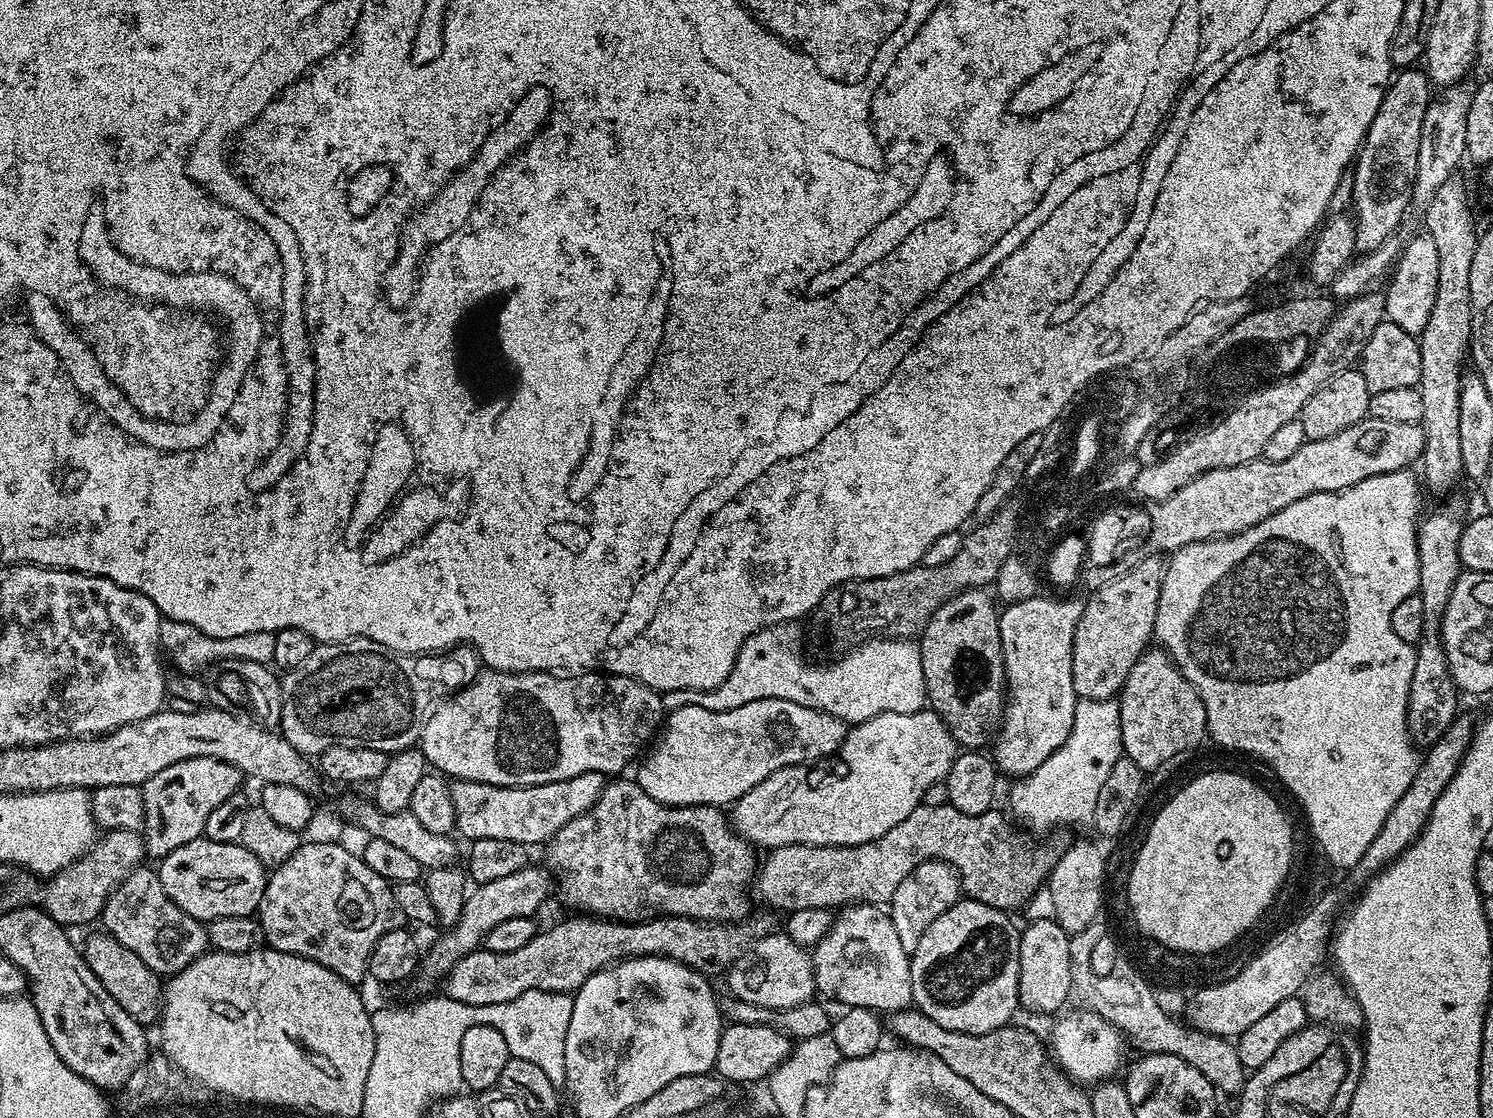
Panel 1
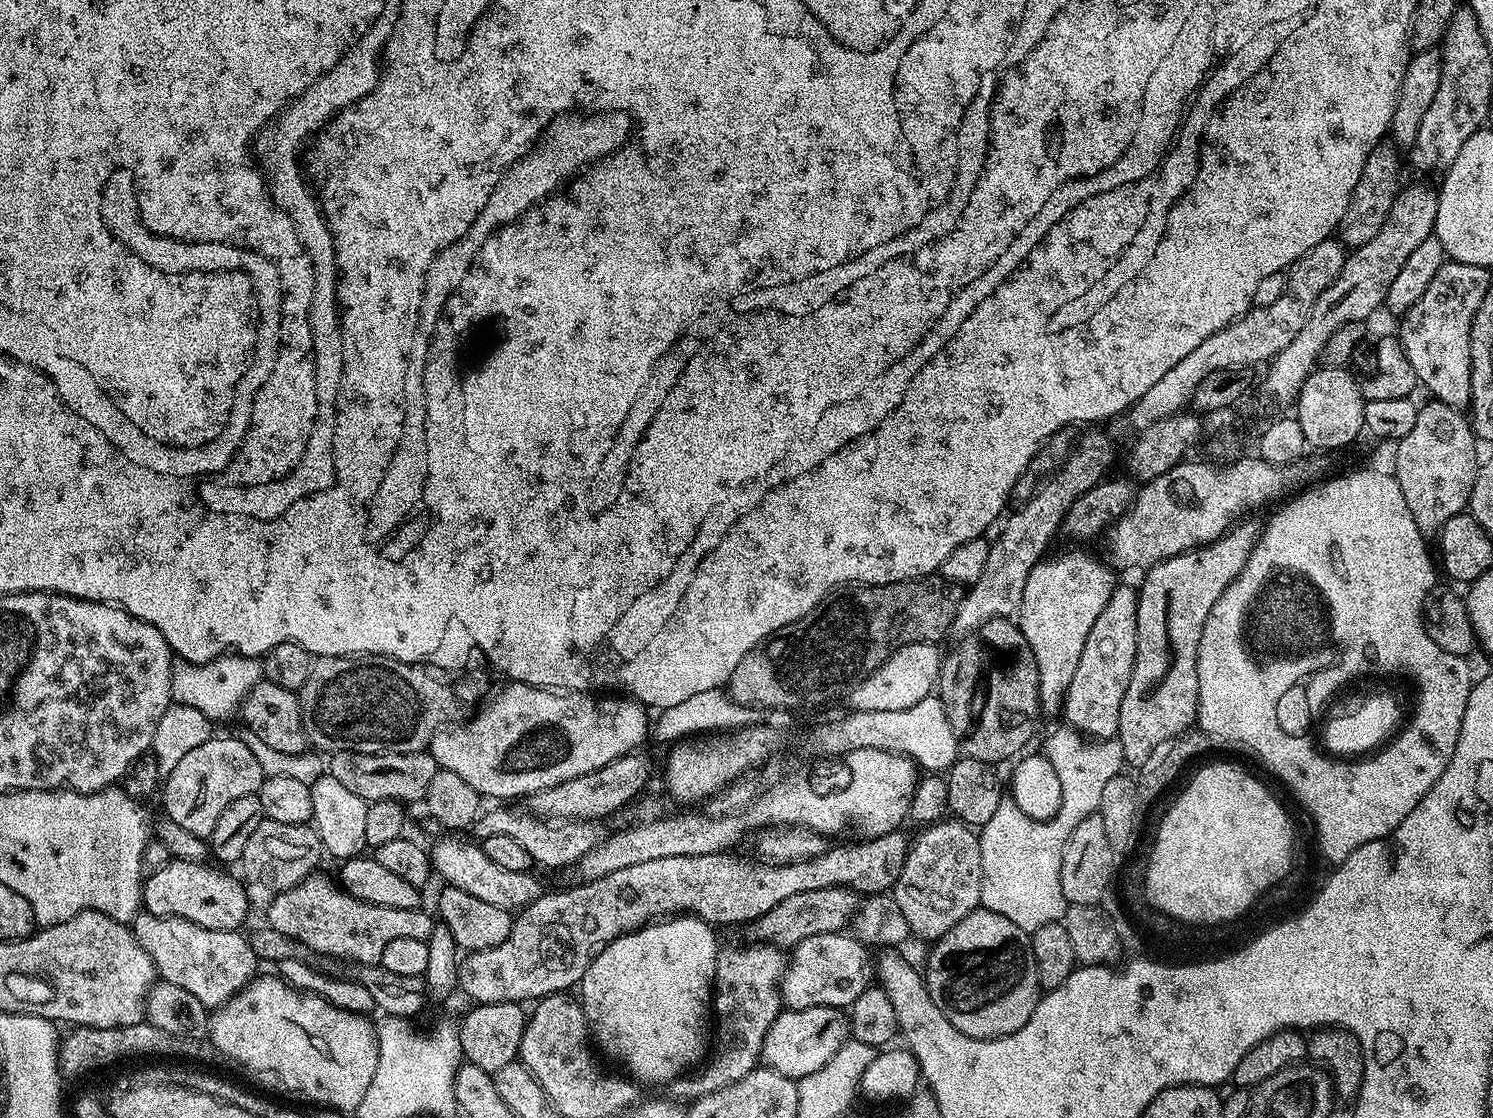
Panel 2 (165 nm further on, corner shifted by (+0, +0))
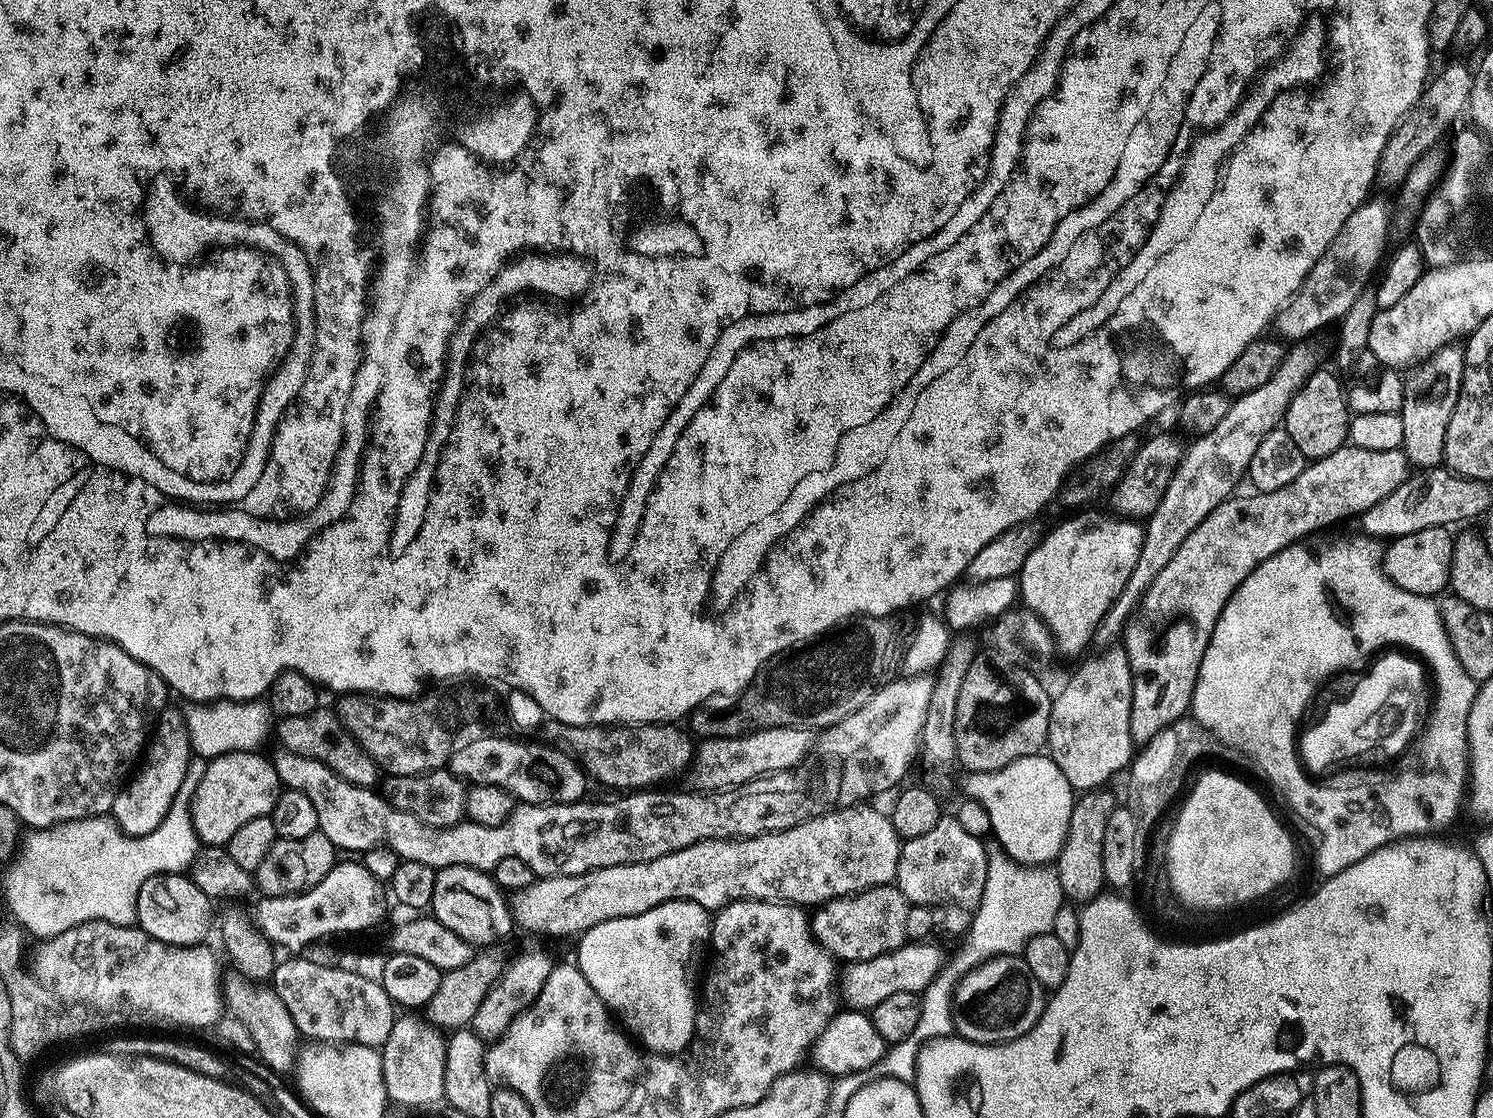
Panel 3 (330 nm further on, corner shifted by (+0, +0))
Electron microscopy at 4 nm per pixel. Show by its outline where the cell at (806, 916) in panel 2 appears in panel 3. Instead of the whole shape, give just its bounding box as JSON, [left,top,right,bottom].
[811,883,909,961]

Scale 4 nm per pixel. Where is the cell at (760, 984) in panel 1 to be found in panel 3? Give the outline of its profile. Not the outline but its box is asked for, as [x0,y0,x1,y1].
[838,942,942,1010]

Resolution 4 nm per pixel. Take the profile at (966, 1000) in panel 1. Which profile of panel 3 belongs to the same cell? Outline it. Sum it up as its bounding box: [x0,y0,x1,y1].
[952,955,1046,1044]

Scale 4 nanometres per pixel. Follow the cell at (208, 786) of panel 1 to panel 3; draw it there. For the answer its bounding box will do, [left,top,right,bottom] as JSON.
[192,751,282,846]

